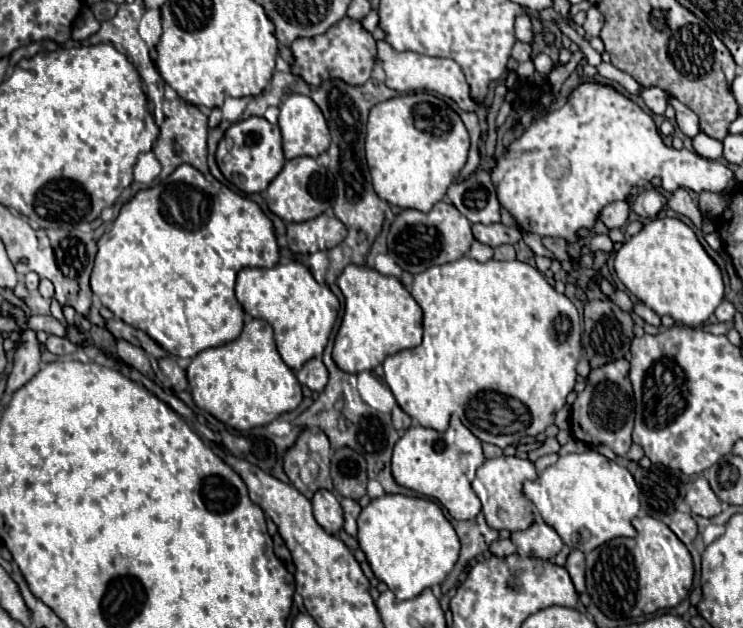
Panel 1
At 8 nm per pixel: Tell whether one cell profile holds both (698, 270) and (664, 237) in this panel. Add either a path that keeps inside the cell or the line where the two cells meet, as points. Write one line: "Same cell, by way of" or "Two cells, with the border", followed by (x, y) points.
Same cell, by way of (689, 258)

